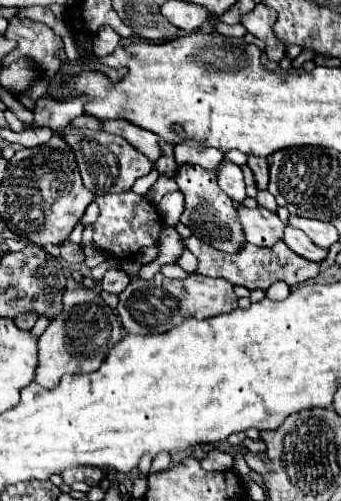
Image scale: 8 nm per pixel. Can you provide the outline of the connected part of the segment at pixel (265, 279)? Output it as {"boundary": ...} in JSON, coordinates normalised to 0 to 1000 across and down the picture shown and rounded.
{"boundary":[[[575,473],[540,477],[540,489],[581,513],[581,537],[575,541],[587,549],[651,553],[651,557],[674,561],[680,569],[710,569],[710,573],[721,573],[733,581],[745,581],[745,577],[786,577],[809,561],[833,561],[833,565],[845,565],[856,573],[856,569],[874,569],[874,565],[909,557],[909,553],[927,553],[938,545],[938,529],[933,525],[915,525],[915,521],[868,509],[827,481],[815,481],[804,493],[751,493],[751,489],[727,485],[698,505],[633,501],[628,493],[592,485]]]}

